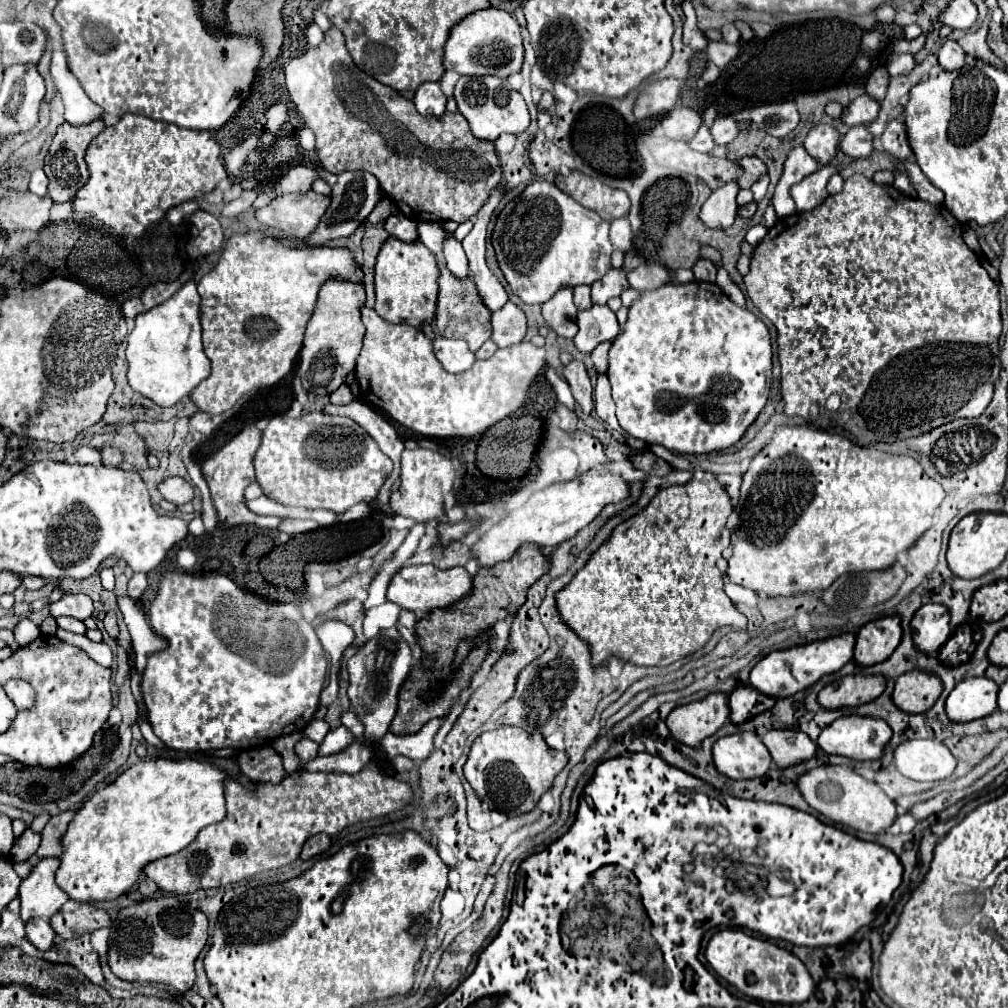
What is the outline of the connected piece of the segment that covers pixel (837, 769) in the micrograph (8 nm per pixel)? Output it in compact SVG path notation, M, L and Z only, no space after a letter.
M821 765L817 769L805 771L797 789L801 789L801 797L823 817L831 819L835 825L847 827L859 833L881 833L895 821L895 803L873 783L857 775L853 769L843 765Z

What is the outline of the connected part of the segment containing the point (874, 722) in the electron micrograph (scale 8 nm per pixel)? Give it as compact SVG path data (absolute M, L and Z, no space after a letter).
M847 715L825 727L817 743L825 753L867 761L883 755L883 747L891 735L889 725L879 717Z

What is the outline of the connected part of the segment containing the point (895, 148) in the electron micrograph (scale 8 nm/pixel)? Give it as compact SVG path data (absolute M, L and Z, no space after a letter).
M891 121L887 125L887 129L885 129L885 133L883 133L881 143L883 143L883 149L889 155L893 155L893 157L897 157L901 161L905 161L905 159L909 159L913 155L911 153L911 147L907 143L907 135L905 135L903 121Z

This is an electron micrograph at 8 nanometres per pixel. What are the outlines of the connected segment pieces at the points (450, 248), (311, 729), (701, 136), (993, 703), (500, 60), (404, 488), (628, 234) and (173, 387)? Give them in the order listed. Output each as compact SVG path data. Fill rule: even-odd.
M447 233L445 241L443 241L443 255L445 255L445 261L447 261L447 269L453 275L457 275L457 277L467 277L469 275L465 251L463 251L461 243L453 237L453 233Z
M313 719L313 723L305 729L305 737L313 739L313 741L323 741L327 733L329 733L329 725L319 719Z
M703 125L701 129L699 129L699 133L693 137L693 141L689 141L689 145L695 149L695 151L701 151L701 153L707 153L707 151L711 151L713 149L713 137L709 135L709 129Z
M967 677L955 685L945 701L945 711L953 723L967 723L991 715L997 709L999 685L989 677Z
M481 9L467 15L451 29L451 35L443 47L443 69L469 77L495 75L505 79L511 73L521 71L521 57L523 41L515 17L501 9Z
M405 449L401 455L401 489L391 493L391 509L397 515L415 519L415 521L431 521L439 519L443 511L443 495L453 489L455 469L449 459L431 449Z
M615 219L611 223L611 243L614 248L623 252L629 252L633 249L633 227L629 225L627 219Z
M193 278L189 279L171 299L139 313L135 327L127 339L127 379L129 385L155 401L159 407L173 407L187 397L205 377L209 377L211 363L203 353L201 325L199 325L199 293Z

